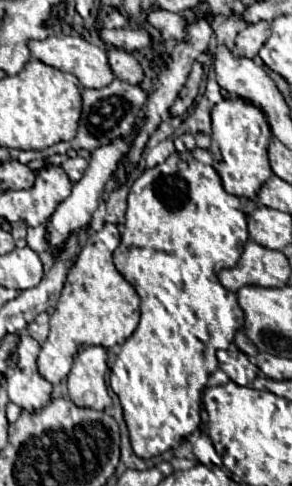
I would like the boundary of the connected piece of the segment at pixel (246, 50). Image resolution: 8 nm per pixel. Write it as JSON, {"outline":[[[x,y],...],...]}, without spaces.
{"outline":[[[266,21],[248,25],[244,31],[238,33],[236,37],[236,53],[240,57],[256,57],[260,47],[264,45],[264,41],[270,37],[270,27]]]}

